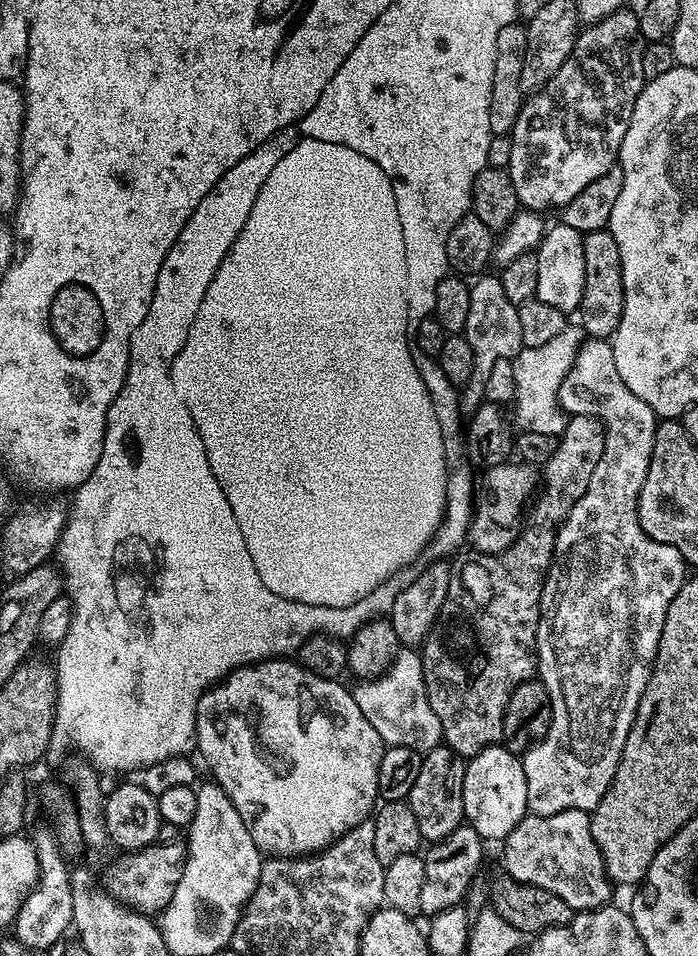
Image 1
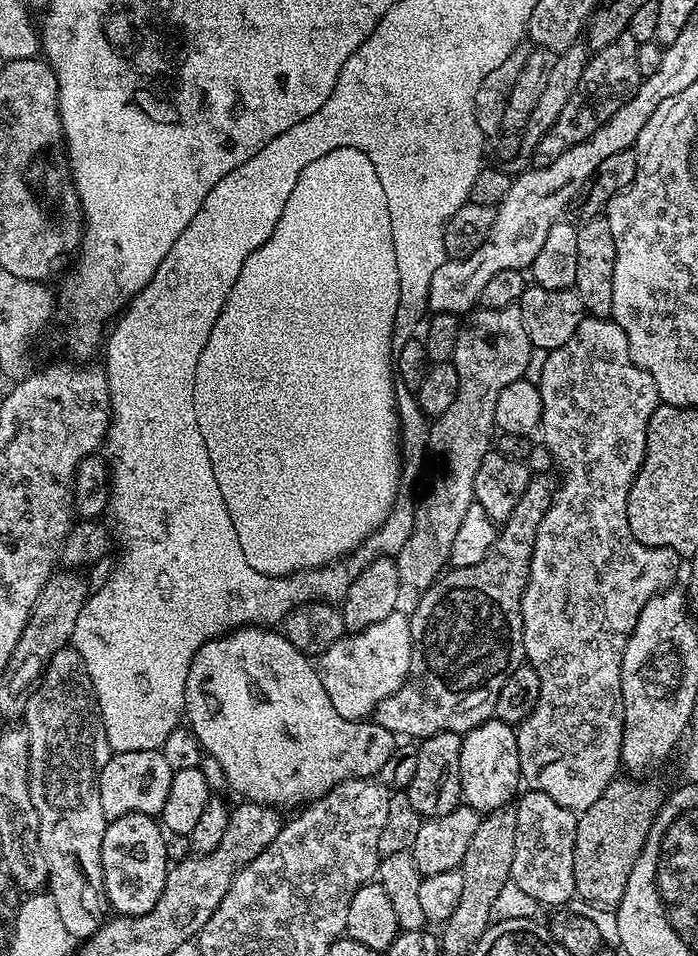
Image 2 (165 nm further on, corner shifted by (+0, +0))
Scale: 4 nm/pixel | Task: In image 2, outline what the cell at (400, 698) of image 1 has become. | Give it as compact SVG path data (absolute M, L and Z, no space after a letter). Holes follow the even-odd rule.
M394 611L381 622L376 622L359 632L345 633L324 652L319 653L316 665L322 686L338 714L347 720L367 717L377 705L404 684L409 674L412 639L410 638L409 617L405 613L403 615L402 612Z

